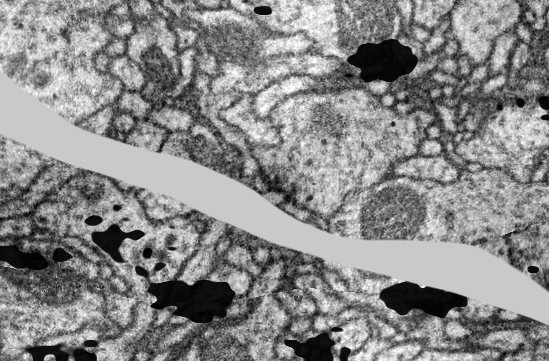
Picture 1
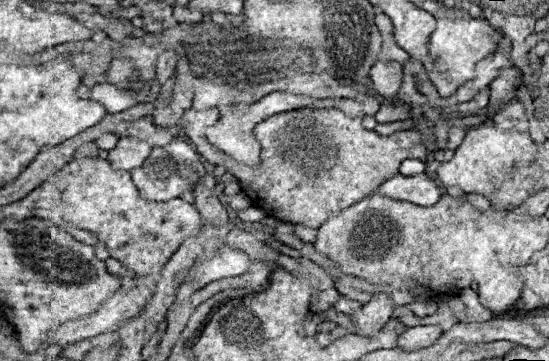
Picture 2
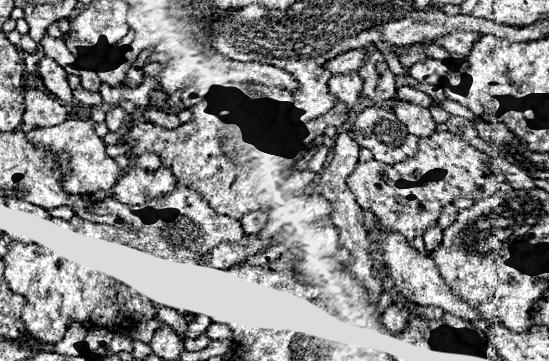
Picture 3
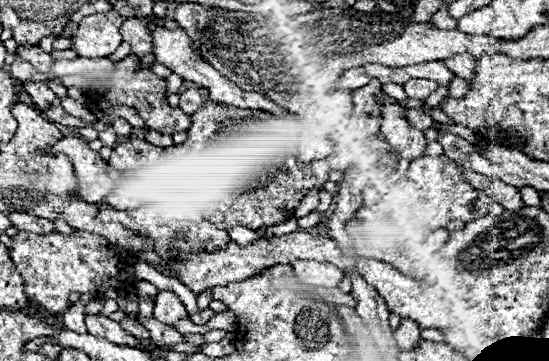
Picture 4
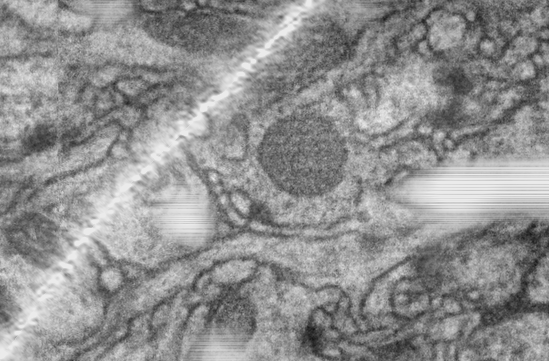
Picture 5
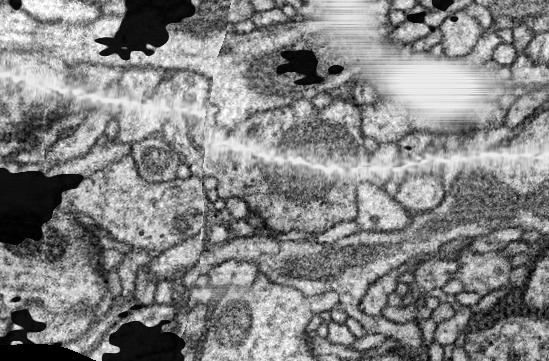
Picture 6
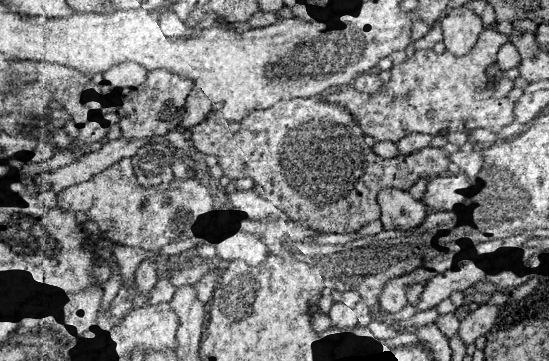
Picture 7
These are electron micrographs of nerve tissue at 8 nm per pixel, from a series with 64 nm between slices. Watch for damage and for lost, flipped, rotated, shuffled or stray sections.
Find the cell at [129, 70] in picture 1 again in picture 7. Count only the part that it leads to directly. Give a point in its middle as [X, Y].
[123, 79]

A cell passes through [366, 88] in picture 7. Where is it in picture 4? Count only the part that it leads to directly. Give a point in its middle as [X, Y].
[195, 98]

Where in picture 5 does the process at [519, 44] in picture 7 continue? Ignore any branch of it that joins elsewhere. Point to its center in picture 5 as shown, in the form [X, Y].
[525, 71]

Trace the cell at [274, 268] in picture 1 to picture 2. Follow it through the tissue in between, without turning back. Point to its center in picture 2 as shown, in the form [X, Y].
[257, 276]

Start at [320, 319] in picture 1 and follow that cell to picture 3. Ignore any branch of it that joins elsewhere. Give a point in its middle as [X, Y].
[203, 341]

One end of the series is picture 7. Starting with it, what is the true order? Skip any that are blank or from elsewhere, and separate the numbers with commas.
7, 6, 5, 4, 3, 2, 1

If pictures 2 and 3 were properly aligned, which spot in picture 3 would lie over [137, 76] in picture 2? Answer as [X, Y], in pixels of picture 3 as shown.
[410, 49]

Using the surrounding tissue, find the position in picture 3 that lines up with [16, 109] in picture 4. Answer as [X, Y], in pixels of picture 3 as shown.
[22, 91]

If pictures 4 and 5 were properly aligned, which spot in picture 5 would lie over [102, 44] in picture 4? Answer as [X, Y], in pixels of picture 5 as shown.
[444, 43]

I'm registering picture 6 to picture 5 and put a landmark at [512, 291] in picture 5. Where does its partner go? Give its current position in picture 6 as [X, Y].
[507, 296]

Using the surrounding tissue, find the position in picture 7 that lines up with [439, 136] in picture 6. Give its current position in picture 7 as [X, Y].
[441, 133]

